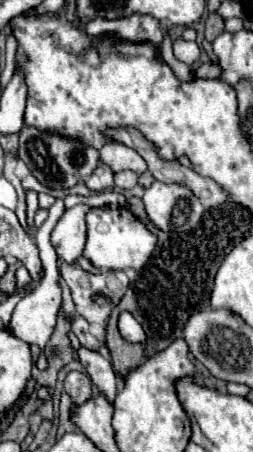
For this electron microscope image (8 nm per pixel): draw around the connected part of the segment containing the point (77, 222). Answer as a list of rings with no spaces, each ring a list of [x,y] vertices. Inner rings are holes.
[[[78,204],[72,210],[64,212],[58,220],[56,228],[52,230],[52,246],[56,248],[56,254],[72,264],[82,256],[86,236],[84,236],[84,216],[88,212],[88,206]]]

